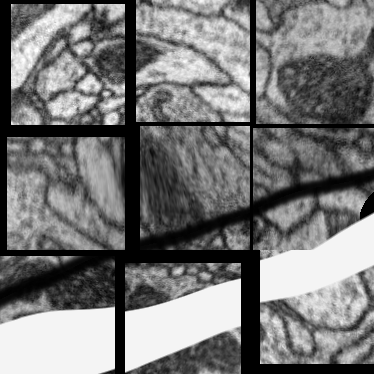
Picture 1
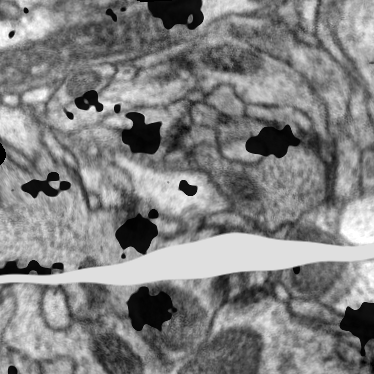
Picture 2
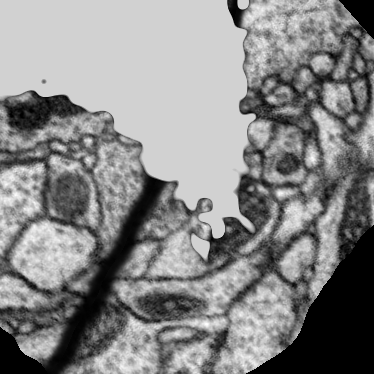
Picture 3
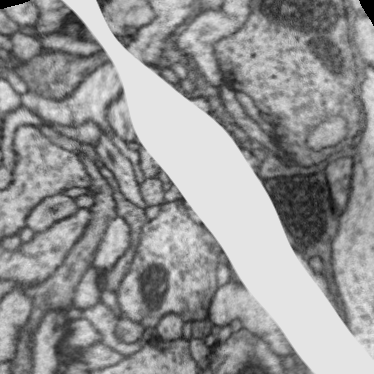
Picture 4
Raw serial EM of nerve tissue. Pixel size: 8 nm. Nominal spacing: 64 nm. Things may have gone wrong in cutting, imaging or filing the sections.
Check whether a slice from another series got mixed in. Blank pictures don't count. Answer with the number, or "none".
4

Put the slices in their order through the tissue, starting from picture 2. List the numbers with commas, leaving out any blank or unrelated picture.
2, 3, 1

